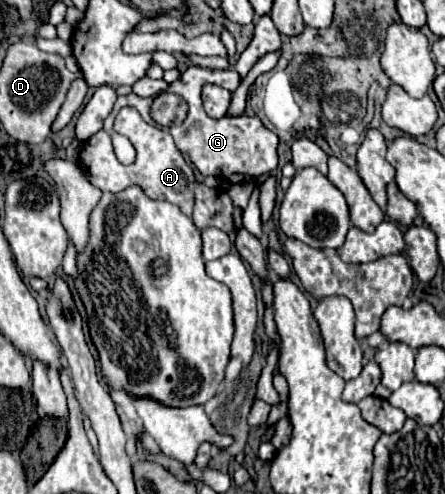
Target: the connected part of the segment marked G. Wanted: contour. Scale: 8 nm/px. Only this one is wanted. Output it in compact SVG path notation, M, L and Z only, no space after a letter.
M188 67L178 81L172 83L172 93L180 95L188 103L188 117L184 119L182 125L170 127L170 135L174 137L176 147L190 157L190 161L196 165L196 169L202 175L212 175L212 177L248 177L250 181L266 175L276 169L278 165L278 135L266 129L258 117L224 116L222 119L210 119L202 107L202 87L206 83L220 85L228 91L236 91L240 85L240 77L236 71L210 71L202 67Z

